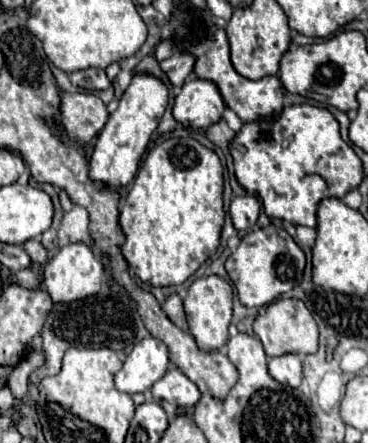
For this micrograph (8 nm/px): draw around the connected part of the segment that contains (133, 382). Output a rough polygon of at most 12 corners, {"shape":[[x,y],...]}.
{"shape":[[147,336],[135,344],[115,388],[145,392],[167,372],[169,350]]}

